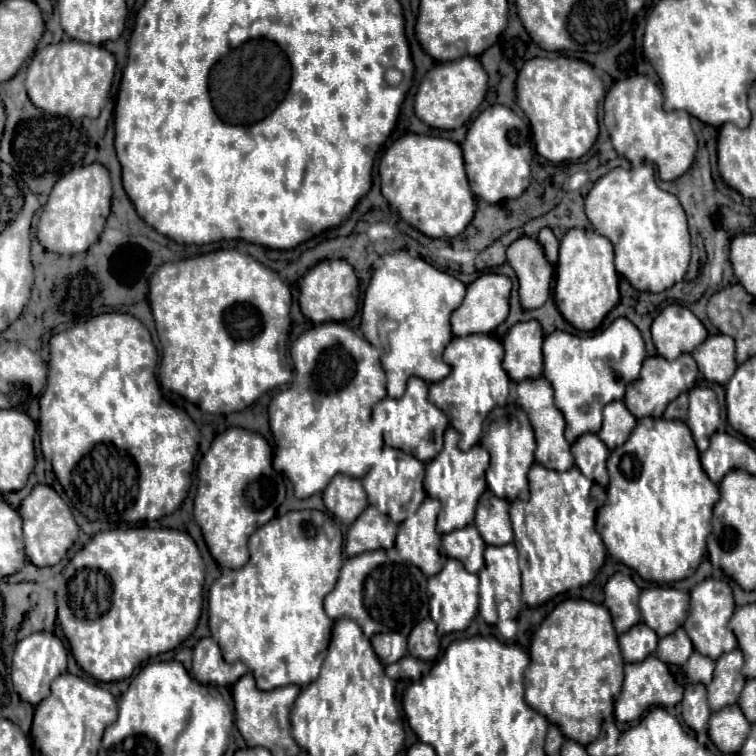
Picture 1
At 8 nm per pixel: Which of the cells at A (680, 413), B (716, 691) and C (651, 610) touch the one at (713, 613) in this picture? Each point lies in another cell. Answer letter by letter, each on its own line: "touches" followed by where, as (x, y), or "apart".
A: apart
B: touches (726, 653)
C: touches (688, 609)

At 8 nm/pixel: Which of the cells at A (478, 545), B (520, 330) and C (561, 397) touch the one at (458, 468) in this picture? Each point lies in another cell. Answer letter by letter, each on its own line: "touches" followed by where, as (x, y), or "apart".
A: touches (457, 528)
B: apart
C: apart

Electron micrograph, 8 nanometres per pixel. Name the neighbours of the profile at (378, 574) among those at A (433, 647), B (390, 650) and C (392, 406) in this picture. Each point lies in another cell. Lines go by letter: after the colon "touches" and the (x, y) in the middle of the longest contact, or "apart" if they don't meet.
A: touches (415, 625)
B: touches (389, 631)
C: apart

